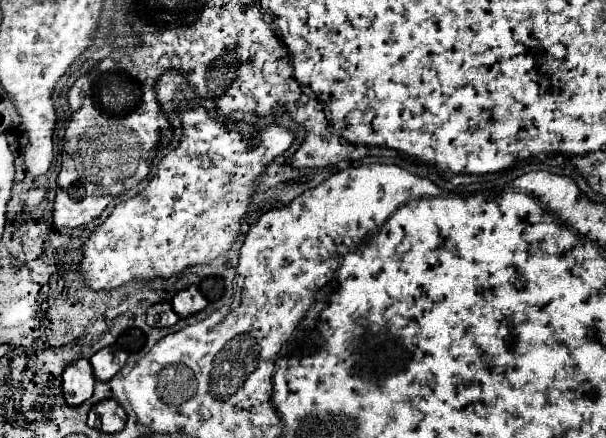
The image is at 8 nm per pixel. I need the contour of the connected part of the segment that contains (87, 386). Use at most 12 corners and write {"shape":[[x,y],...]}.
{"shape":[[71,362],[61,374],[63,396],[83,404],[95,386],[91,362]]}

